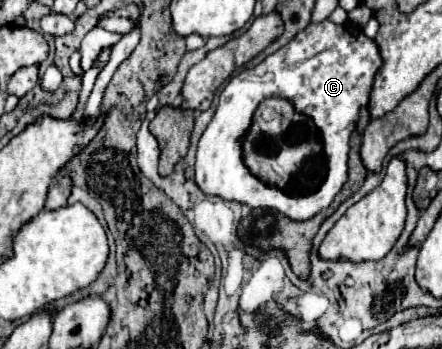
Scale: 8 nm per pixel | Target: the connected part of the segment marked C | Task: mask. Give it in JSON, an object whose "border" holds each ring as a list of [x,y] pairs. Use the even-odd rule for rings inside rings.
{"border":[[[330,19],[310,23],[286,47],[266,57],[260,65],[244,69],[232,77],[220,93],[216,113],[200,137],[196,153],[196,183],[206,195],[218,195],[226,201],[246,203],[250,207],[278,209],[294,221],[306,221],[326,209],[340,193],[348,179],[348,141],[356,127],[360,107],[368,105],[374,77],[380,69],[380,51],[374,39],[366,37],[362,29],[350,25],[336,25]],[[268,97],[280,97],[294,105],[294,109],[314,121],[322,133],[322,173],[318,179],[308,179],[310,191],[306,195],[288,195],[252,175],[244,165],[242,139],[250,133],[258,105]]]}

